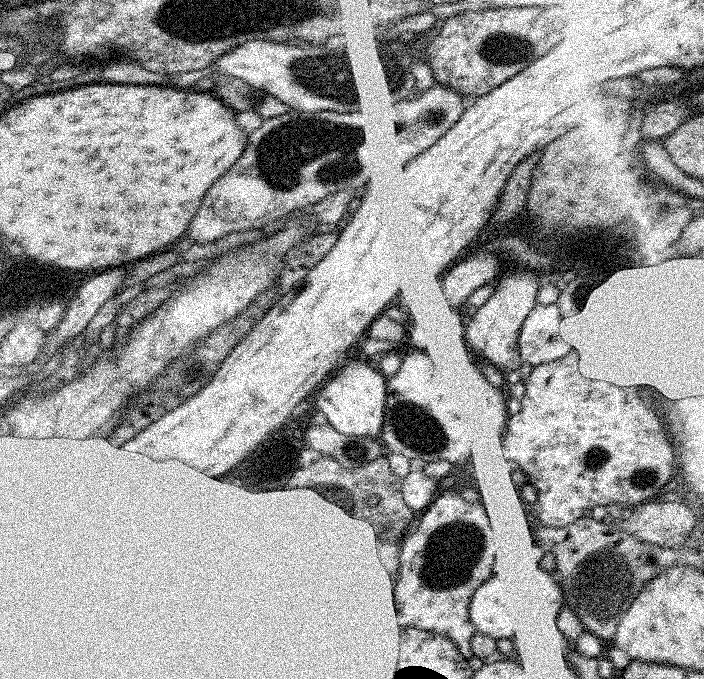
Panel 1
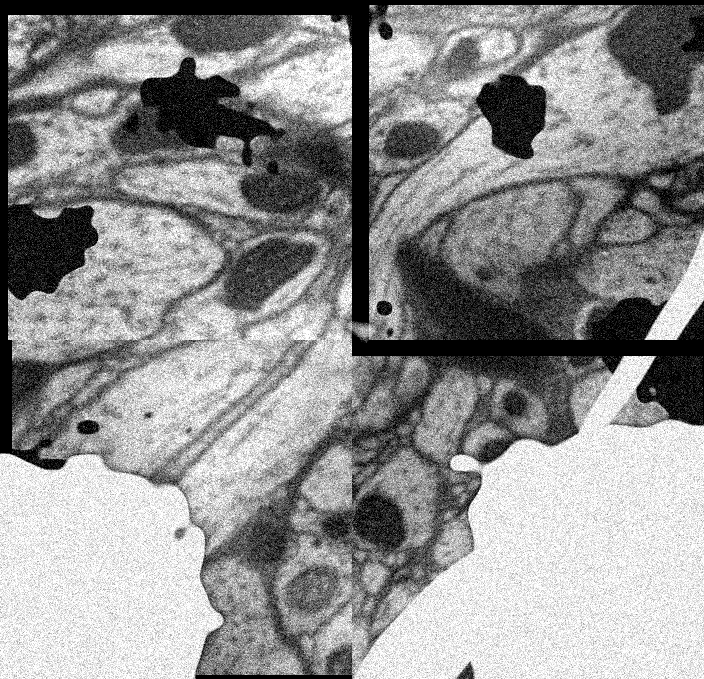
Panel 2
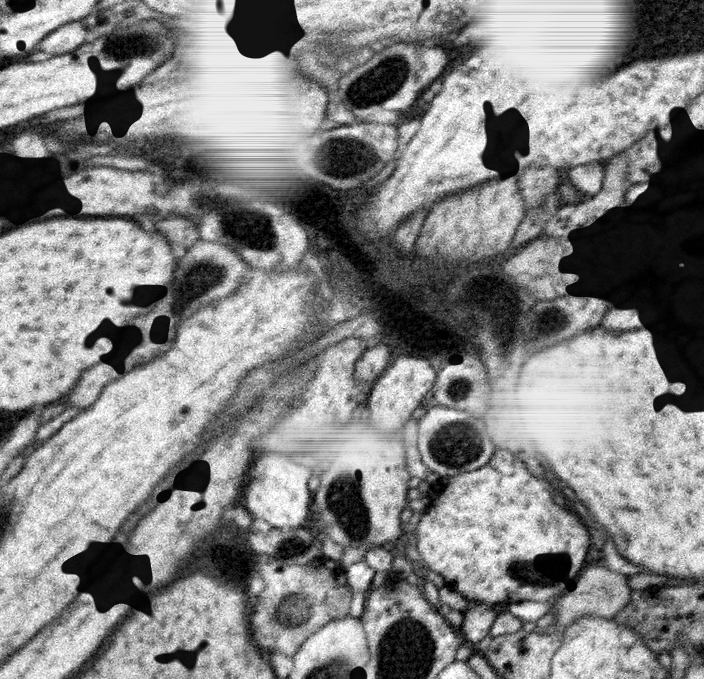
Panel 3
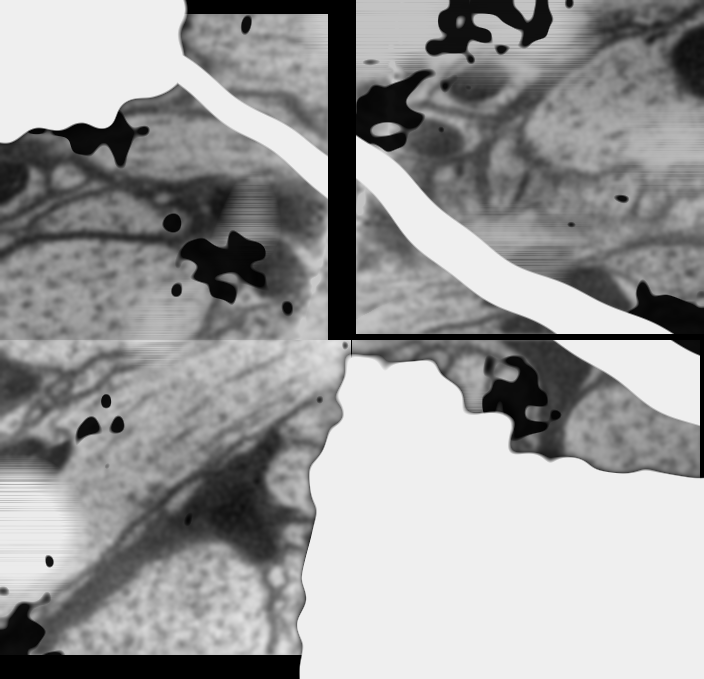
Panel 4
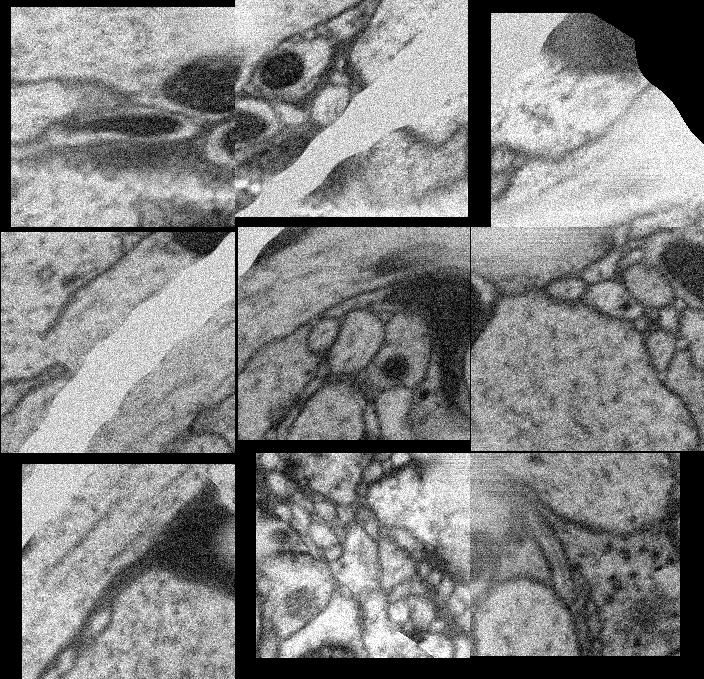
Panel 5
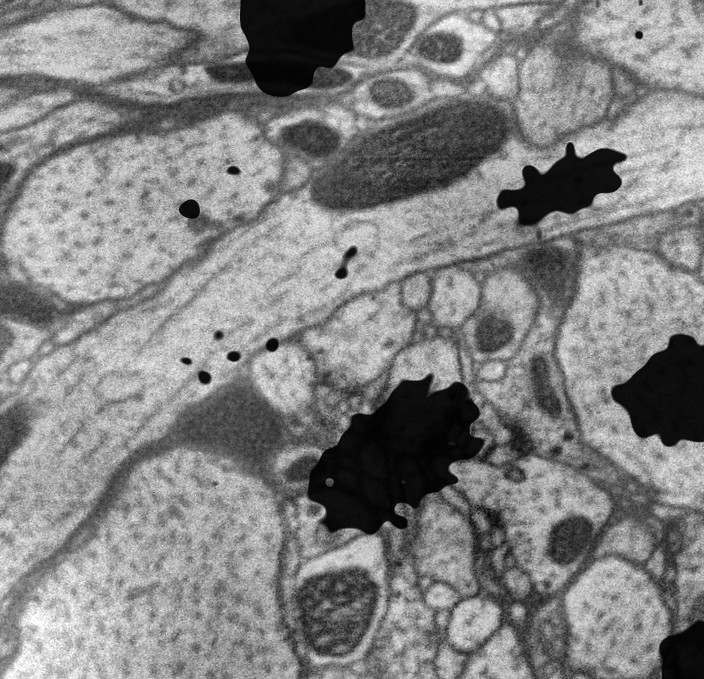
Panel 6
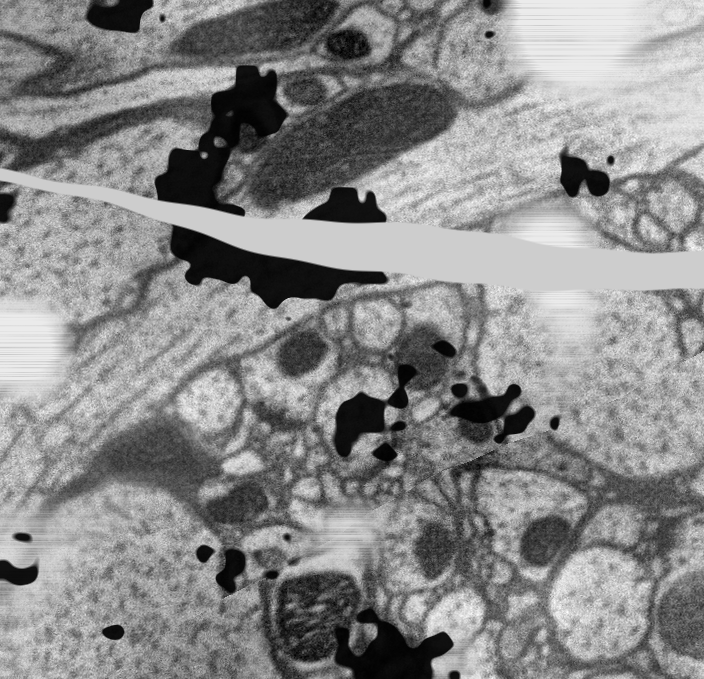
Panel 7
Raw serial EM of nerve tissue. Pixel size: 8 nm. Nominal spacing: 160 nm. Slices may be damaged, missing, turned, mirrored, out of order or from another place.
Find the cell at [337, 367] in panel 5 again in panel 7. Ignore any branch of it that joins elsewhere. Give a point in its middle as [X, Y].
[376, 324]

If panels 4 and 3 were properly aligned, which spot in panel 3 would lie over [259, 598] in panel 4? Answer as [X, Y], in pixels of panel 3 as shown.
[244, 607]

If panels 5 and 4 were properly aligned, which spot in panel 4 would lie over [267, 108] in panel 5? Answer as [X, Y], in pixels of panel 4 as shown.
[451, 118]

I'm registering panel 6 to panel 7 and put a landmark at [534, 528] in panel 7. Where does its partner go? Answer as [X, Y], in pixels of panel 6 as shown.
[557, 524]

